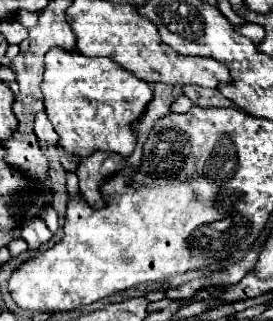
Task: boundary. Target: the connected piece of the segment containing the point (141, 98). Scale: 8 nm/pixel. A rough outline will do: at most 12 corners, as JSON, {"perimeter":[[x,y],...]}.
{"perimeter":[[46,52],[60,146],[132,154],[148,82],[106,56]]}

